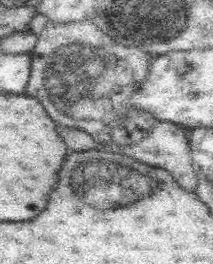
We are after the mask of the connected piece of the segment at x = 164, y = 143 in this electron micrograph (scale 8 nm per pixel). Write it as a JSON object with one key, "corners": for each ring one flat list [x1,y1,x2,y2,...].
{"corners":[[155,121,154,126,138,140,138,142,120,145,123,155,143,164,167,170,177,180,181,188,194,191,196,188,197,172,192,167,191,150,189,147,187,129,168,121]]}

